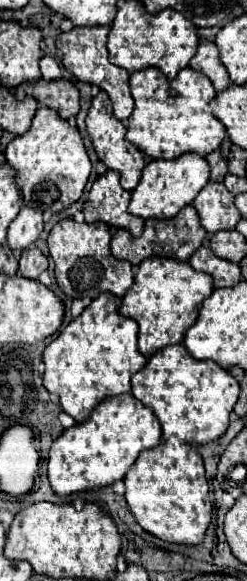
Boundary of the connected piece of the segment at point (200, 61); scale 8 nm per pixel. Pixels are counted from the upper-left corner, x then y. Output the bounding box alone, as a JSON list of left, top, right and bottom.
[190,39,230,91]

